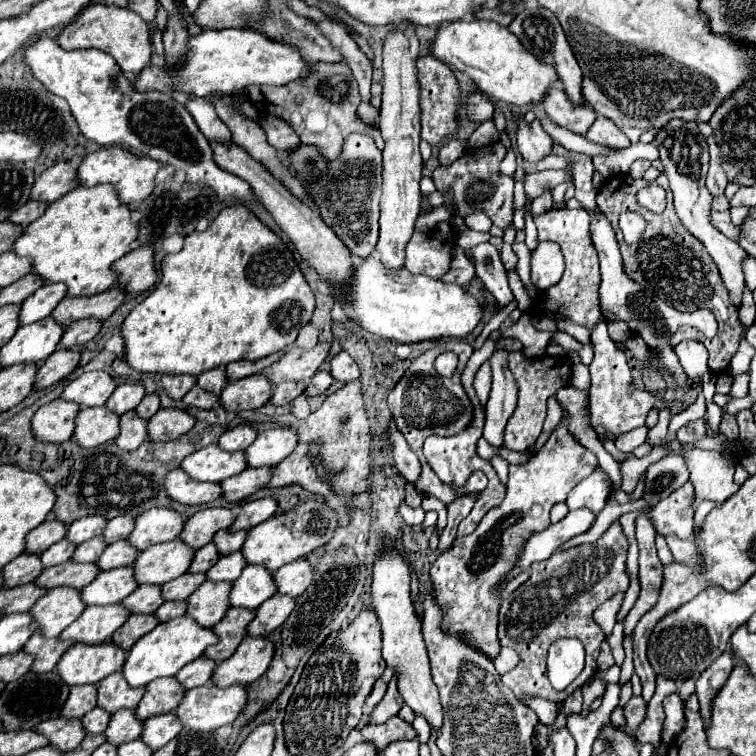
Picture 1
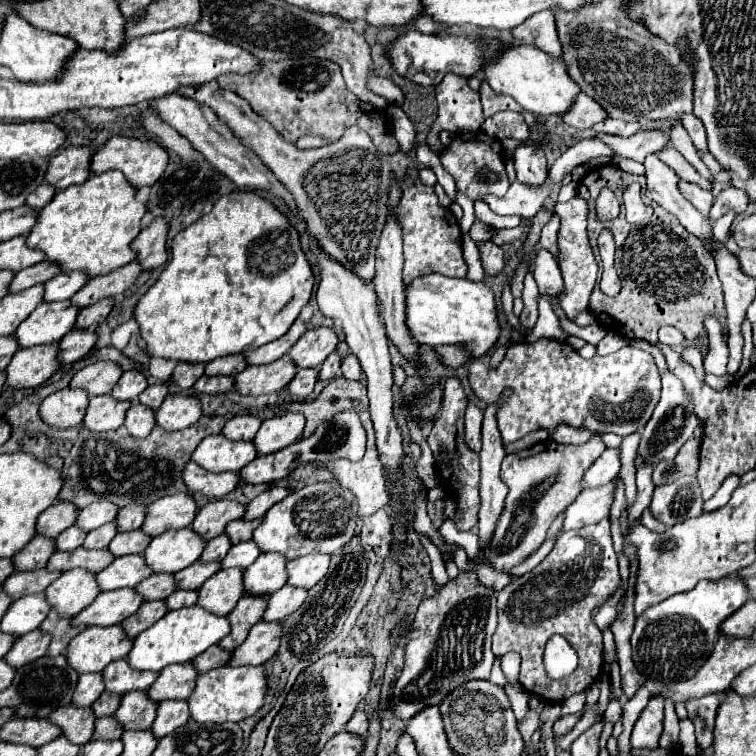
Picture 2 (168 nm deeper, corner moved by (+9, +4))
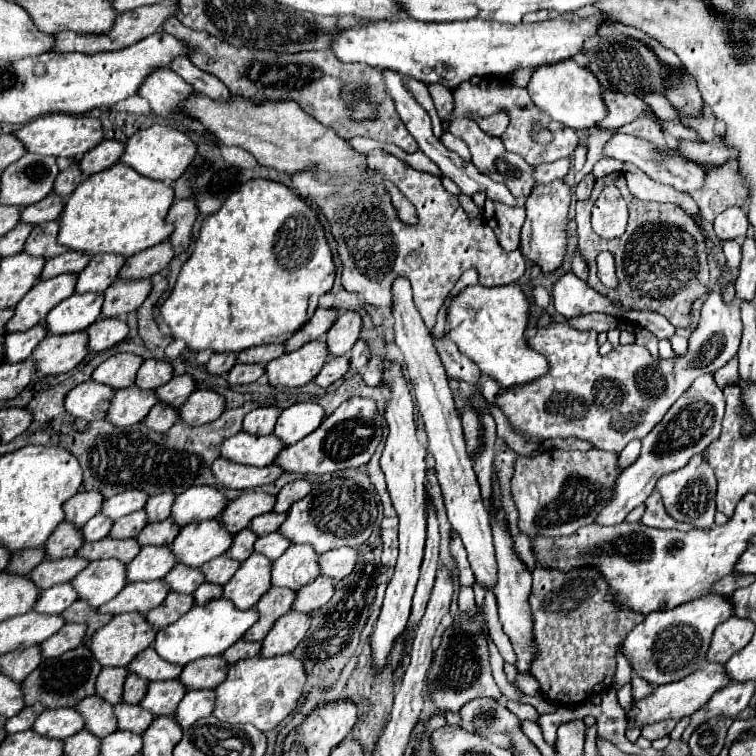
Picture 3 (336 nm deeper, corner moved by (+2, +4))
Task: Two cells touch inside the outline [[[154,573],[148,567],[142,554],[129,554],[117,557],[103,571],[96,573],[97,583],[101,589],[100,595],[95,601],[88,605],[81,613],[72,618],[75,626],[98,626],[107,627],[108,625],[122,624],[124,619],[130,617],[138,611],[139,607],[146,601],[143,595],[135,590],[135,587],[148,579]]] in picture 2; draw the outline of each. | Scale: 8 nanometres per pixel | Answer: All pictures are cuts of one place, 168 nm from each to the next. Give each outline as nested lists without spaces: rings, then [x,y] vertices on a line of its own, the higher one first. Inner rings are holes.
[[[129,554],[113,560],[111,565],[96,573],[96,579],[103,592],[123,587],[135,588],[152,573],[154,572],[148,567],[142,554]]]
[[[123,587],[100,592],[95,601],[72,618],[75,626],[98,626],[122,624],[124,619],[138,611],[146,601],[135,588]]]

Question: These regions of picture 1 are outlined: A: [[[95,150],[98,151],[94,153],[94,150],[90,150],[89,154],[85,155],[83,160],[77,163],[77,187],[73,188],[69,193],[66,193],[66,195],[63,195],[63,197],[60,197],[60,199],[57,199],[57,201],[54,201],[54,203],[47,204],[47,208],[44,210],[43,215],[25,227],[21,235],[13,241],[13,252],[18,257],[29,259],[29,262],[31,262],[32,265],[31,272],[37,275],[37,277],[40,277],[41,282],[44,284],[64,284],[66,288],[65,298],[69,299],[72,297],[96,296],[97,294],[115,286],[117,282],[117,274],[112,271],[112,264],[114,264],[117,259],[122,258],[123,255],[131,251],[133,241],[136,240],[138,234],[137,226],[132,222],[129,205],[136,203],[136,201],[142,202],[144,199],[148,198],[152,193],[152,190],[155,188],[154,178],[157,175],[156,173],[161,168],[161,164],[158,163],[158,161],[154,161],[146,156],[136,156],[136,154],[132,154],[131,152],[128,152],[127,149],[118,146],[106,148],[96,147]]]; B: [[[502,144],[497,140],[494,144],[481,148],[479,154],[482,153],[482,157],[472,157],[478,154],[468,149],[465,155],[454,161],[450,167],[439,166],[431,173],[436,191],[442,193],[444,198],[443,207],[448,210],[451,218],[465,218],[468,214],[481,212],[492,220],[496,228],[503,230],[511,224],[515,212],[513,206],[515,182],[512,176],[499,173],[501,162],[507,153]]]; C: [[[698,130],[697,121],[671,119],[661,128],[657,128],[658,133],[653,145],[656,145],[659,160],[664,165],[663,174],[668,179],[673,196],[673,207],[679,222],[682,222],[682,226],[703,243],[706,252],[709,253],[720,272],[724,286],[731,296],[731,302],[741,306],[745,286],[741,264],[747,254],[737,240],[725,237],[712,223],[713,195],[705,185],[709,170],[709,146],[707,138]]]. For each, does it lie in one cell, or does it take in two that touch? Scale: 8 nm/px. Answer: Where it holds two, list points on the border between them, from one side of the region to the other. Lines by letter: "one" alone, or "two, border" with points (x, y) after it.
A: two, border (77, 186), (109, 184), (117, 198), (128, 206)
B: one
C: one

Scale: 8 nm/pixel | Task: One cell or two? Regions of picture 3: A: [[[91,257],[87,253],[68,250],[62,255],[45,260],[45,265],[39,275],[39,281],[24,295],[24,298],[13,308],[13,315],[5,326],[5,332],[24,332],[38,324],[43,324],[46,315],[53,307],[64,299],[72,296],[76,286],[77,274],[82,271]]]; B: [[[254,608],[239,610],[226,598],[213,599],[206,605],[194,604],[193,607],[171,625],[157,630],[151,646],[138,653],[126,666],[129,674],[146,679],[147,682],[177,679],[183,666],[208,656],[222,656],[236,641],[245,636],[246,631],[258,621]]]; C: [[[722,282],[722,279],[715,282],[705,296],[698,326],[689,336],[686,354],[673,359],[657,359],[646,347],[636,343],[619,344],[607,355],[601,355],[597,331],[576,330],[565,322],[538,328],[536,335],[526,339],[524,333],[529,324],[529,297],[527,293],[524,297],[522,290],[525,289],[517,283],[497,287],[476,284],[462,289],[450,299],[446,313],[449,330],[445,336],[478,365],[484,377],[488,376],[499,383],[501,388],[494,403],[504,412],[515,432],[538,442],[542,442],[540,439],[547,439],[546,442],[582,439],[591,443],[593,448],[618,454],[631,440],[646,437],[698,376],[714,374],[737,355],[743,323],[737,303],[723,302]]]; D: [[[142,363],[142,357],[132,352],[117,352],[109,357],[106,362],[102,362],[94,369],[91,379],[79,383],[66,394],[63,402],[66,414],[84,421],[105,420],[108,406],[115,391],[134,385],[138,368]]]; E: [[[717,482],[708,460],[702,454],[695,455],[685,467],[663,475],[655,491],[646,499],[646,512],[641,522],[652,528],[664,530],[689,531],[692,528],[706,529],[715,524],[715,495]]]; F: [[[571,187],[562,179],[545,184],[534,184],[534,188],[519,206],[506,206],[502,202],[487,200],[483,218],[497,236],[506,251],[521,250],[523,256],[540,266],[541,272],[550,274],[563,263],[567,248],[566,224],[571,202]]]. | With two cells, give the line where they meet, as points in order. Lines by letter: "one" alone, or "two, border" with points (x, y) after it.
A: two, border (76, 274), (74, 272), (66, 272), (39, 280)
B: two, border (153, 645), (153, 649), (161, 658), (183, 665)
C: two, border (527, 339), (527, 344), (545, 359), (548, 365), (547, 370), (534, 380), (501, 388)
D: two, border (91, 377), (97, 382), (107, 384), (114, 392)
E: two, border (655, 490), (659, 493), (664, 509), (672, 517), (687, 522), (693, 527)
F: two, border (521, 205), (524, 207), (525, 219), (519, 234), (520, 248)

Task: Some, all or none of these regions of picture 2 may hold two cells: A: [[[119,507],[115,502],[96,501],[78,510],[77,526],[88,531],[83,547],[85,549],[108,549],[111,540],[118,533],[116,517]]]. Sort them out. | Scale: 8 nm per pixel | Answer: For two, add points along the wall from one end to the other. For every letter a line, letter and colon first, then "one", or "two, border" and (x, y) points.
A: two, border (115, 522), (106, 522), (88, 532)

